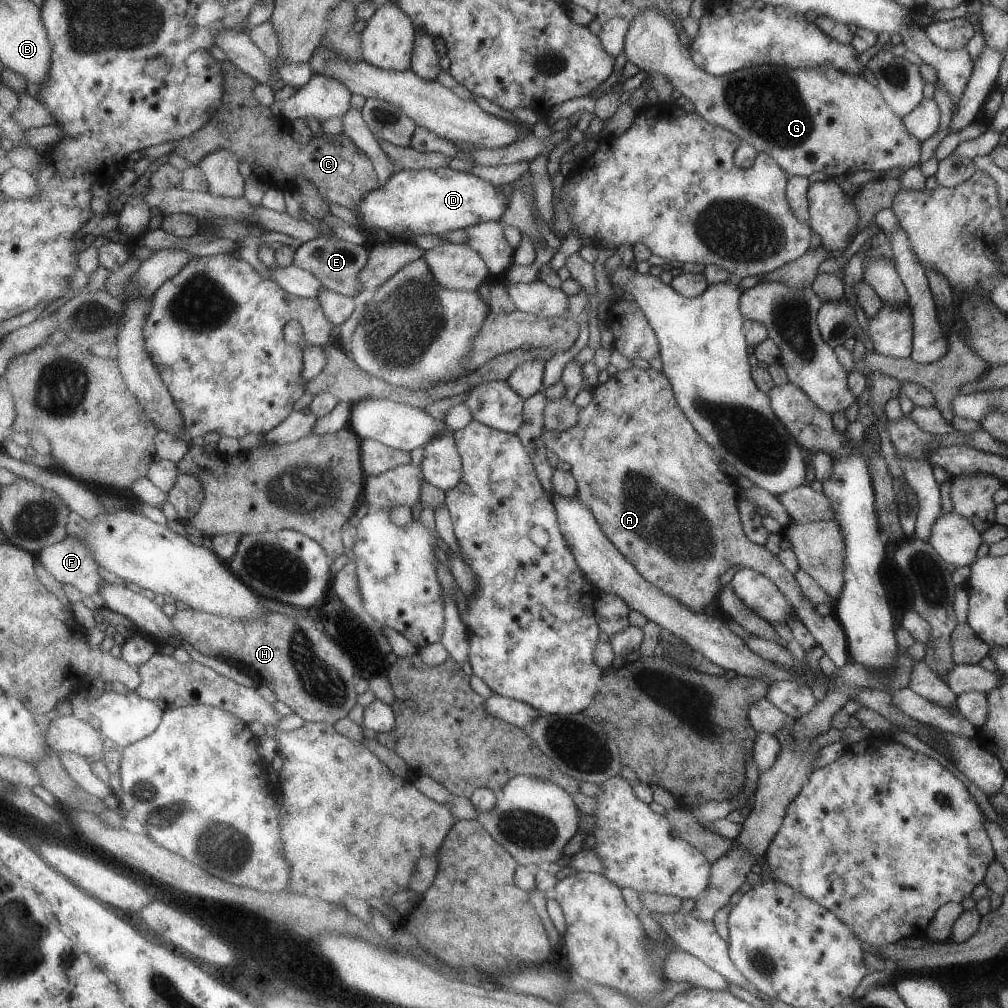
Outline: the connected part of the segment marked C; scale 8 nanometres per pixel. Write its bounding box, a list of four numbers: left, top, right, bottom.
[174,60,381,213]

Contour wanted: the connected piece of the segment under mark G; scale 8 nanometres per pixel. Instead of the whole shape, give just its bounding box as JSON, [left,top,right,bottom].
[624,8,922,179]

